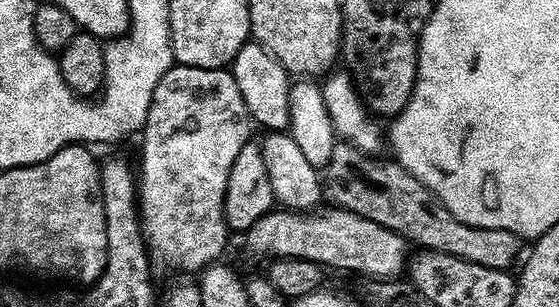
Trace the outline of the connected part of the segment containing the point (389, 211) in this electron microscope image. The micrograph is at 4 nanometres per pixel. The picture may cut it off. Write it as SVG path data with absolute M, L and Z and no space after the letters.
M346 143L333 147L333 155L325 167L325 189L338 208L373 219L373 223L381 223L381 227L389 227L389 231L400 233L419 249L432 249L469 263L481 263L481 267L510 270L511 264L520 260L521 239L516 233L461 223L461 219L454 217L408 169L394 160L375 160L379 159Z

